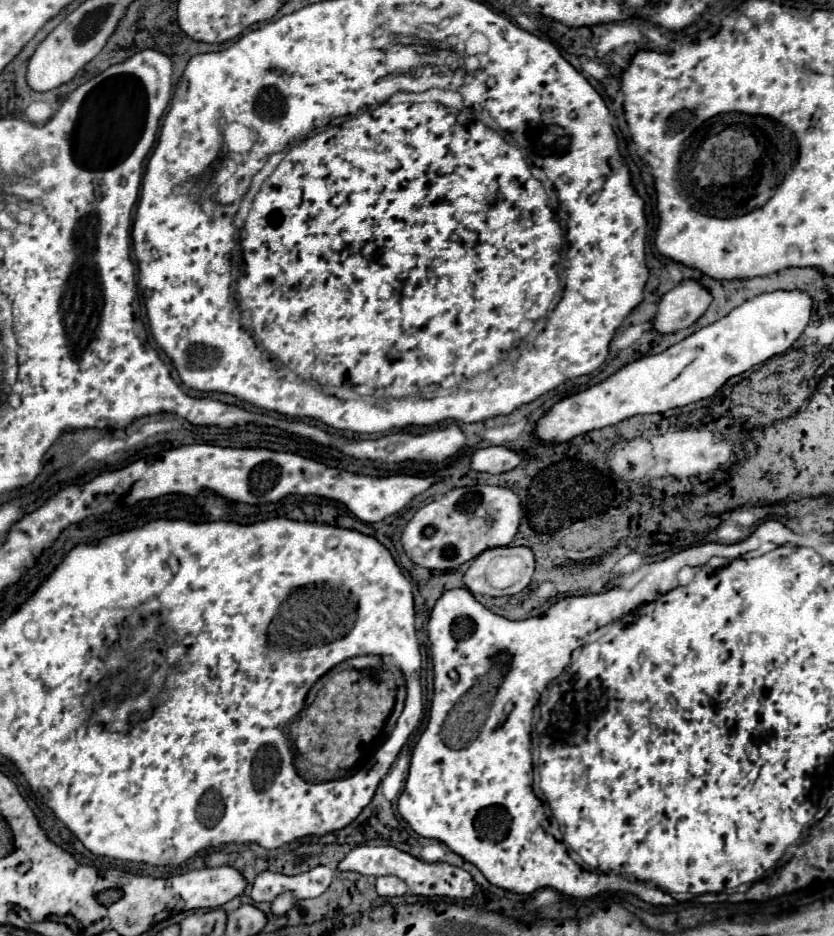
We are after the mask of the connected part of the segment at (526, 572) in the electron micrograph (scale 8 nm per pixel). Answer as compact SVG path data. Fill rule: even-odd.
M494 547L478 555L464 573L468 591L522 591L535 571L535 559L528 547Z

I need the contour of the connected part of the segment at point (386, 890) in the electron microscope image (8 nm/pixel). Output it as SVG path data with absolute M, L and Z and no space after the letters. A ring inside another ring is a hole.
M386 875L386 877L378 877L376 879L376 891L382 897L396 897L396 895L404 895L406 893L406 885L398 877Z

